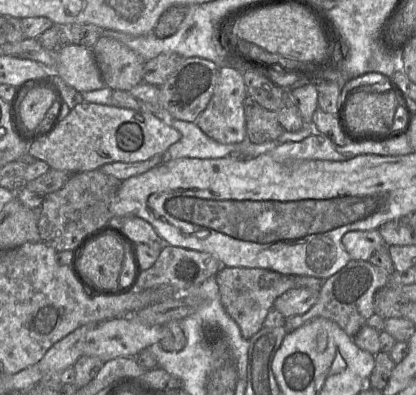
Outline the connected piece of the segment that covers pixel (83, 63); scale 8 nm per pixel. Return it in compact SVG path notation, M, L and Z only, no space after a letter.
M73 44L58 49L55 77L80 93L105 86L92 48Z

